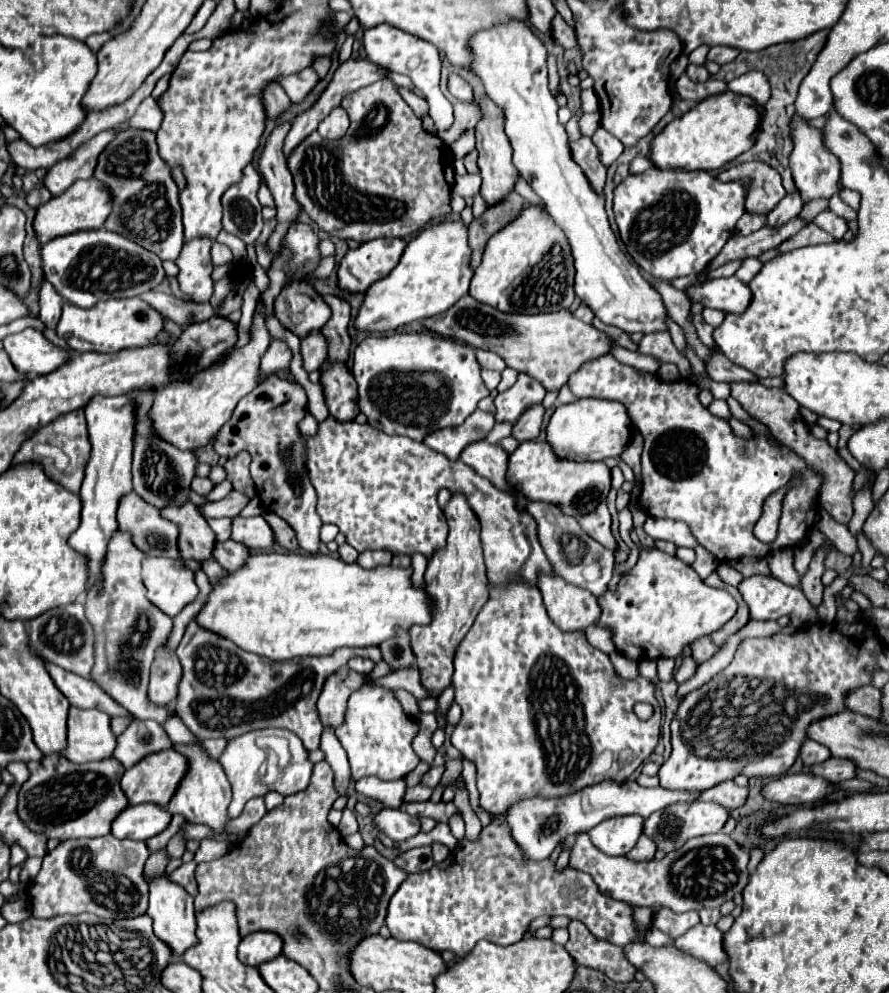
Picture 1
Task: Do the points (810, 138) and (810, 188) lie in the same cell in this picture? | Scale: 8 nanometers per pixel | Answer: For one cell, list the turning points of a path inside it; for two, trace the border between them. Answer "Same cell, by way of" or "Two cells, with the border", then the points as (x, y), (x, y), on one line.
Same cell, by way of (808, 163)

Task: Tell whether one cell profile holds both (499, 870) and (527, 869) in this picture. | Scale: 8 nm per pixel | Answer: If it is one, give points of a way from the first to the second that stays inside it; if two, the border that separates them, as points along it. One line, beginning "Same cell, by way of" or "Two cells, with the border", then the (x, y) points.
Same cell, by way of (511, 880)

